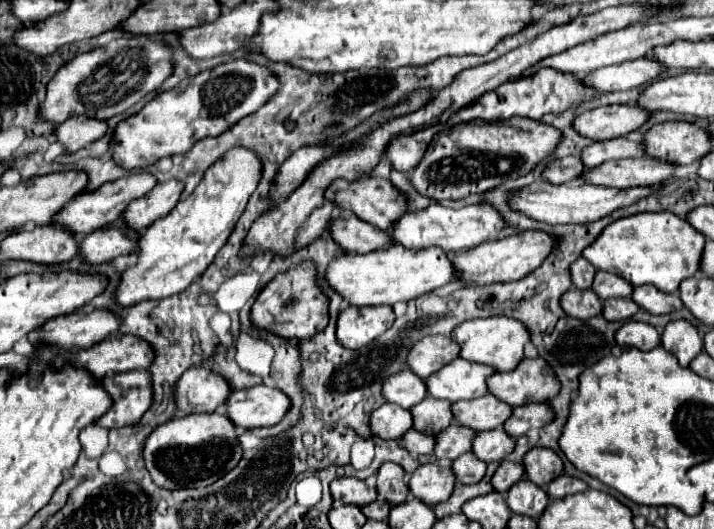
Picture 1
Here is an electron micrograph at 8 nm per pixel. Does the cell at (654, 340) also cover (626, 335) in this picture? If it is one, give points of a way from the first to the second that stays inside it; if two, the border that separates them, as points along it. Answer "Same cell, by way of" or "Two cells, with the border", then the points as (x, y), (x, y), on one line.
Same cell, by way of (640, 330)

